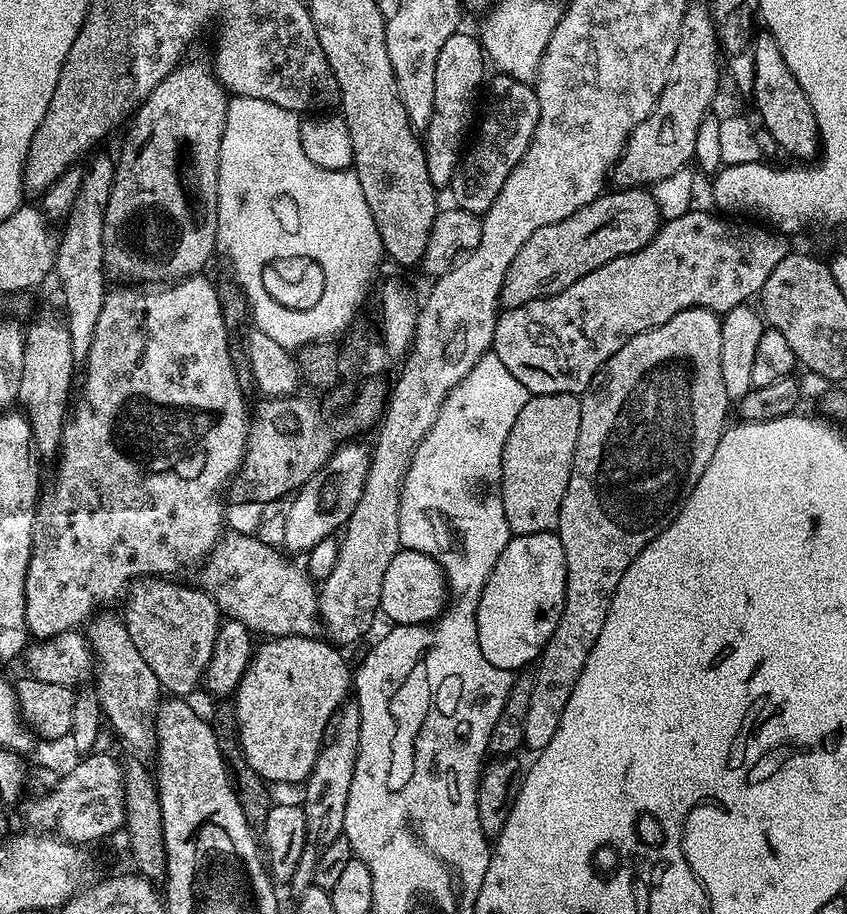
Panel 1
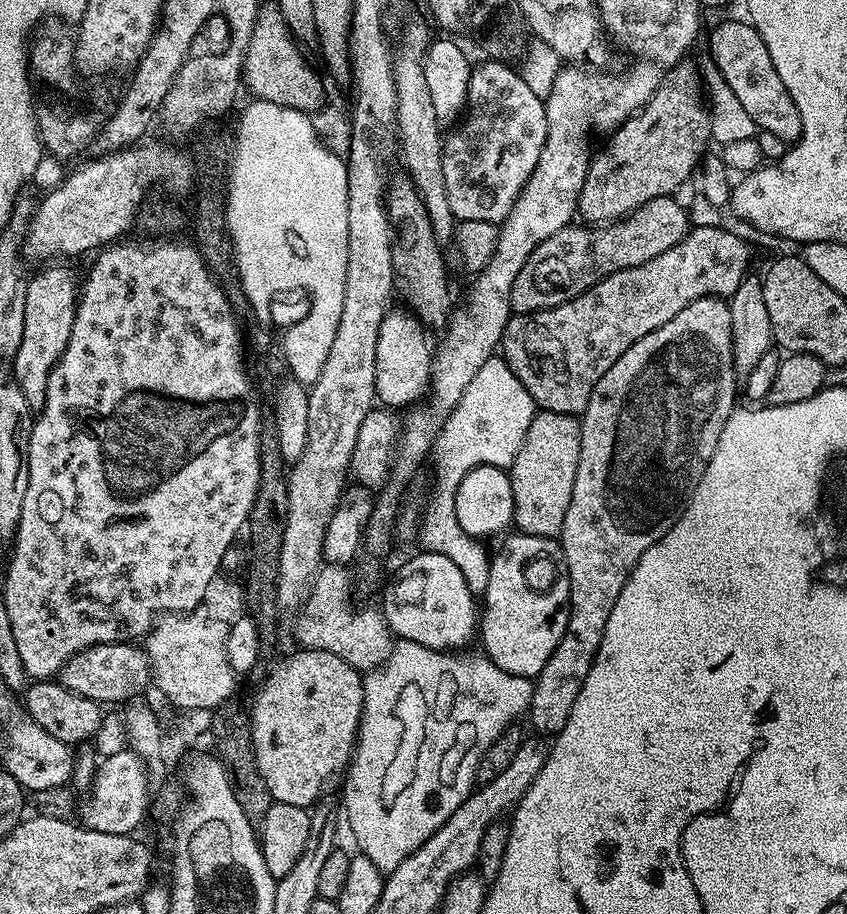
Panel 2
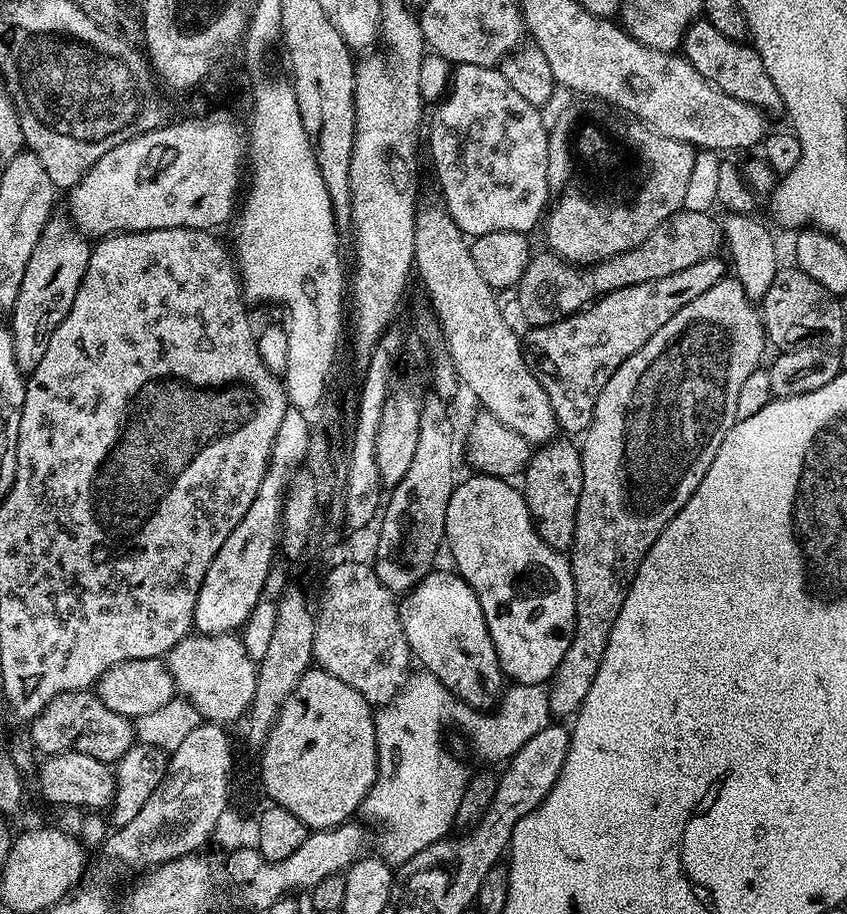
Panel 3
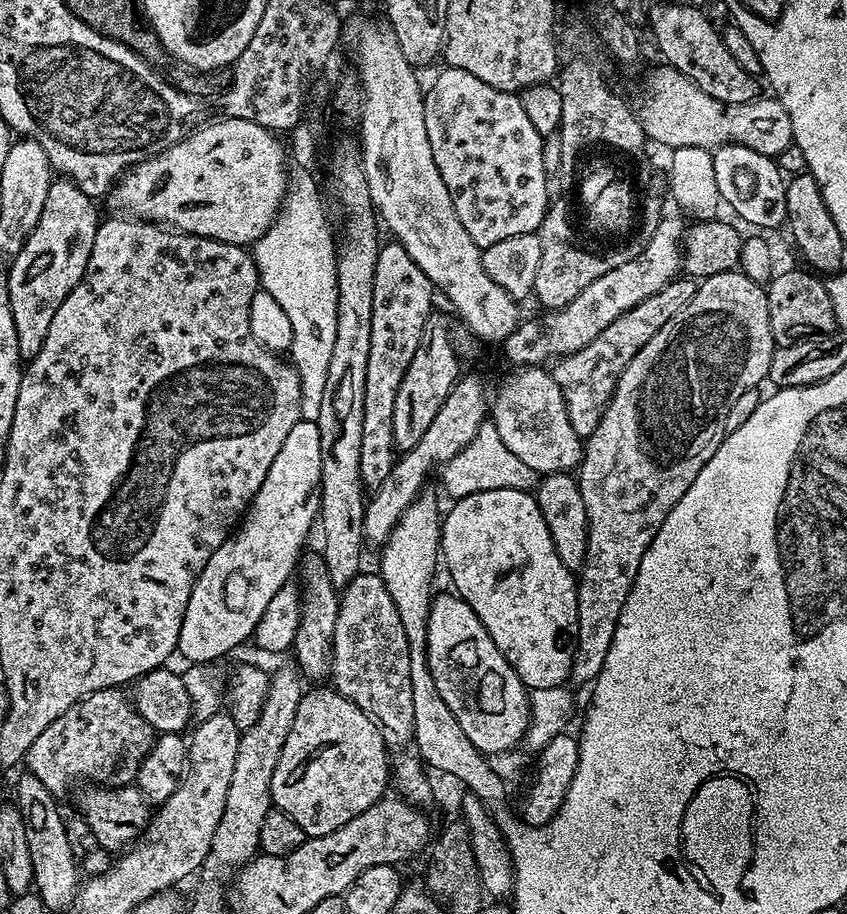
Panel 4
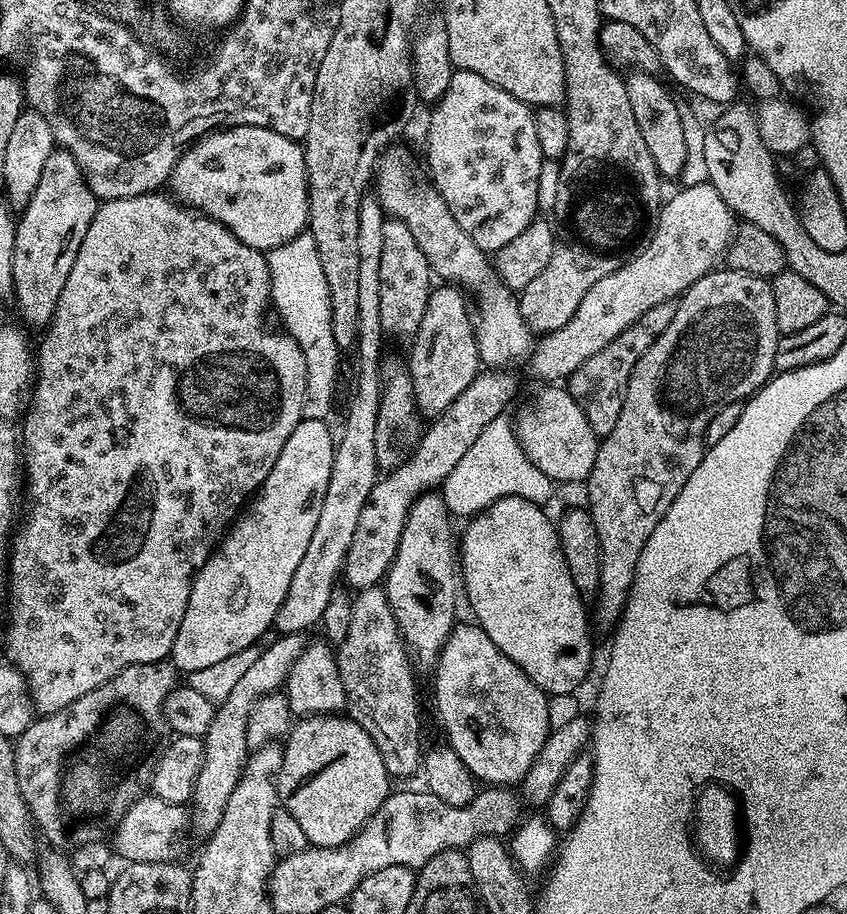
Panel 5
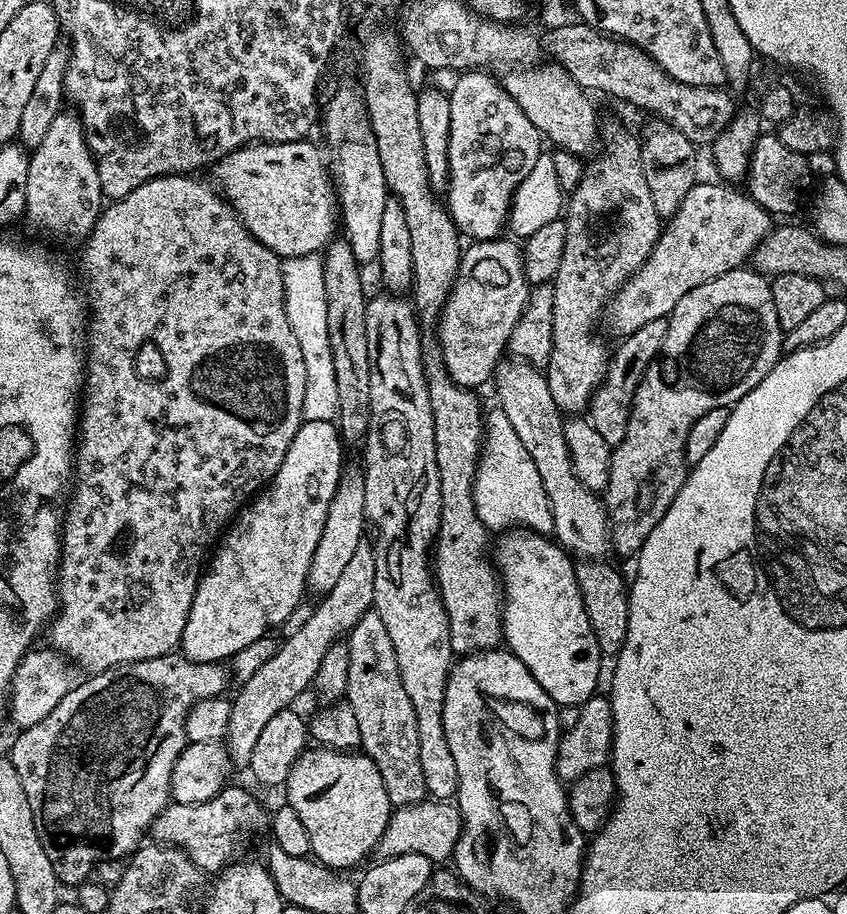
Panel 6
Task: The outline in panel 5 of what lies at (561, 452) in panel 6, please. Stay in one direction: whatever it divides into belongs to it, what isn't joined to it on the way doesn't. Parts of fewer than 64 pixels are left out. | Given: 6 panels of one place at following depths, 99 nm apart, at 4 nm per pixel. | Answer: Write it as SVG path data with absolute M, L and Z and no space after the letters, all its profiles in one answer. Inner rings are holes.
M385 155L379 161L374 172L374 195L391 219L401 220L406 222L406 226L410 226L410 234L414 234L418 246L422 246L422 254L426 254L433 273L441 281L451 282L453 285L467 290L474 297L474 308L478 313L474 320L476 345L481 365L492 370L504 370L509 367L507 364L512 364L515 360L522 359L523 356L525 359L534 347L534 336L528 331L526 322L522 318L517 293L501 282L486 253L478 247L474 238L470 238L470 234L466 234L466 230L462 230L462 226L458 226L458 222L454 222L454 214L450 214L442 194L438 194L438 190L432 187L427 179L416 180L416 172L412 169L411 158L408 156L387 156Z

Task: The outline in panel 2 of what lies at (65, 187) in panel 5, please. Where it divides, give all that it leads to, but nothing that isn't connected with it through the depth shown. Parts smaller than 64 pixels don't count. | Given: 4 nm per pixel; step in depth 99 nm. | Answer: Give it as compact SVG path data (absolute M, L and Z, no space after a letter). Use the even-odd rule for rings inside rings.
M56 266L41 267L44 269L29 279L22 346L18 346L16 355L10 360L12 374L22 390L22 398L26 398L28 407L33 410L39 410L46 402L46 384L50 382L50 372L70 342L78 303L78 280L72 277L71 270L52 267Z

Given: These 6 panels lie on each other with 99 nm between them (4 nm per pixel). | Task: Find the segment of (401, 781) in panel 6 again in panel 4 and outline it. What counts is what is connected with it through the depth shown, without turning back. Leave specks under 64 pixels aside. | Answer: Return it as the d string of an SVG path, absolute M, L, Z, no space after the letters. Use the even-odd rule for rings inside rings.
M361 571L339 593L340 609L334 625L331 687L342 693L384 731L384 743L413 743L413 691L410 686L410 650L394 599L375 571Z

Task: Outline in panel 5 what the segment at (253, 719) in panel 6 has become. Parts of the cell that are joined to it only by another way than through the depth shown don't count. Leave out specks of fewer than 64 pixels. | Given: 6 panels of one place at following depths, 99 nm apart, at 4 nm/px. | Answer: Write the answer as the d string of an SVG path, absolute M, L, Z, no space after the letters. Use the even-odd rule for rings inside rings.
M484 370L446 406L446 410L423 429L416 447L408 459L377 479L366 506L362 506L362 515L358 517L358 527L354 530L354 539L344 559L343 579L352 590L375 588L388 575L388 567L396 558L398 542L406 526L408 512L418 496L425 495L435 486L443 485L444 480L458 466L462 454L474 446L484 427L489 426L494 418L505 415L508 403L512 400L514 384L509 373L504 370ZM281 635L272 645L261 651L260 657L255 659L237 683L234 690L230 691L226 699L218 704L214 718L210 722L210 730L202 739L204 741L204 757L202 758L202 770L198 772L196 789L192 795L190 808L194 813L194 820L200 823L204 834L211 834L222 822L222 810L226 802L230 802L230 794L234 786L238 786L238 778L244 769L244 763L248 760L250 750L246 746L246 726L250 722L250 714L254 706L263 696L271 696L277 690L285 687L288 671L293 662L306 645L303 635Z

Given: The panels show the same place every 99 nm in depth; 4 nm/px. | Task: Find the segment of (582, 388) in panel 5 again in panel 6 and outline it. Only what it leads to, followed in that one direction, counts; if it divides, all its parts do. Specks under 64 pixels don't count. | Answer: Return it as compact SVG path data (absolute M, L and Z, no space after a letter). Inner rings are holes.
M667 319L646 322L646 326L641 326L634 330L634 334L623 337L620 344L611 353L608 362L608 375L604 381L596 388L596 393L588 401L586 409L587 419L592 421L594 430L598 430L598 435L603 438L613 449L618 447L622 438L626 438L626 426L630 426L630 410L632 409L632 399L640 385L640 379L648 372L662 350L662 342L666 342L668 333Z

